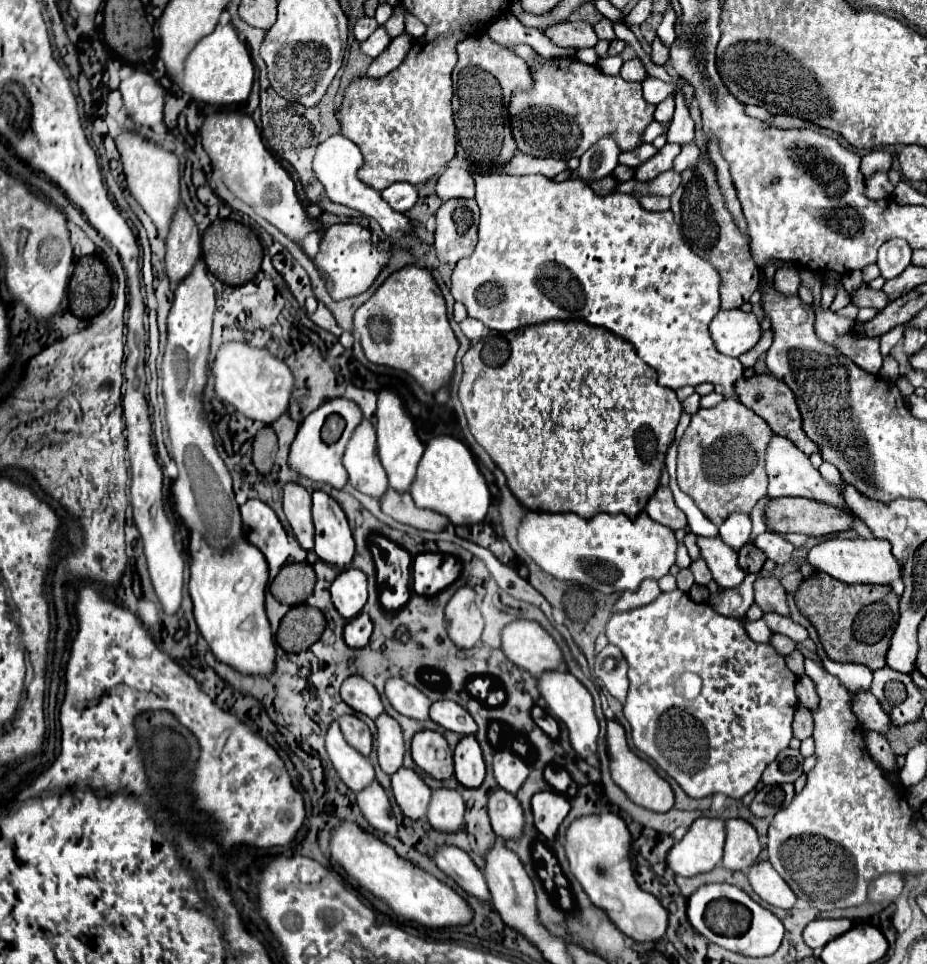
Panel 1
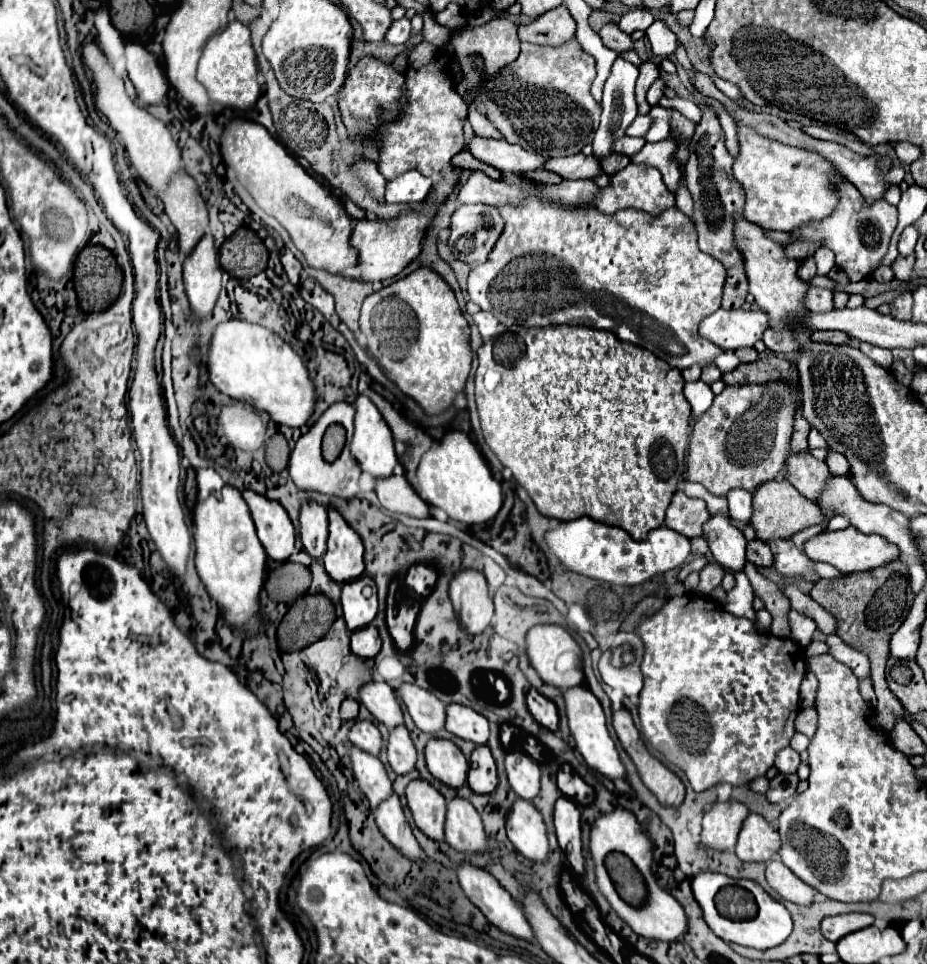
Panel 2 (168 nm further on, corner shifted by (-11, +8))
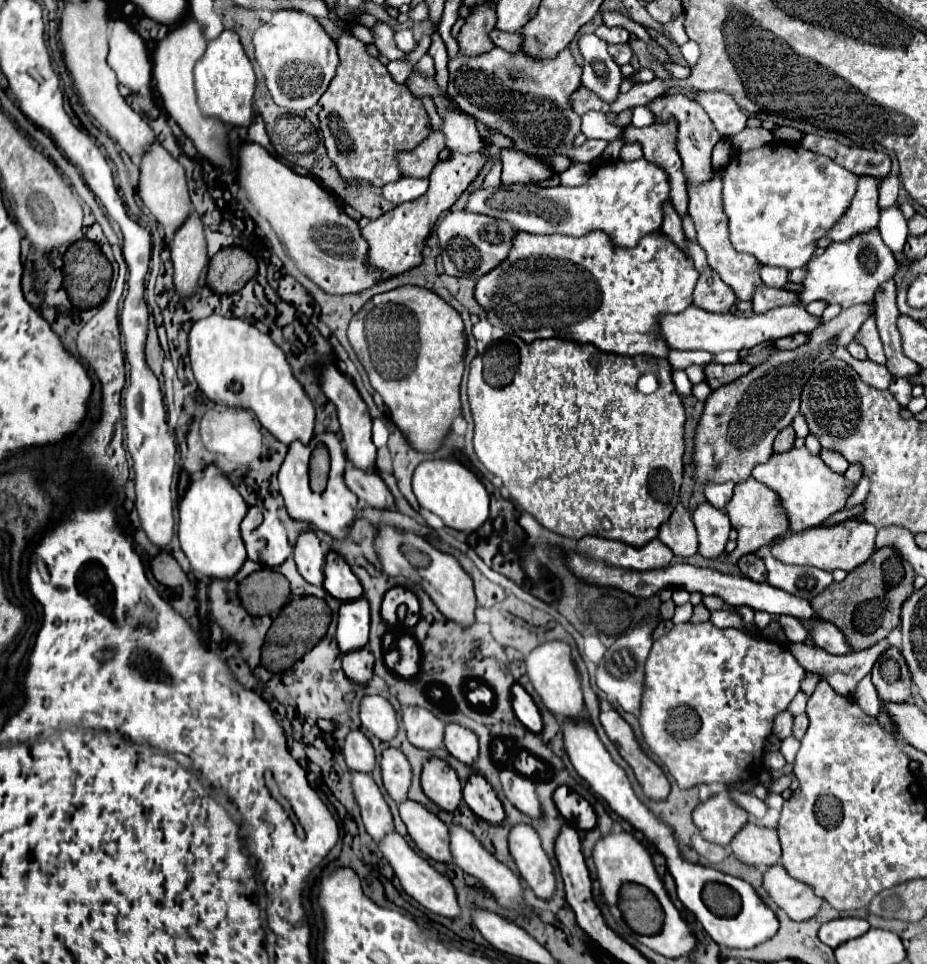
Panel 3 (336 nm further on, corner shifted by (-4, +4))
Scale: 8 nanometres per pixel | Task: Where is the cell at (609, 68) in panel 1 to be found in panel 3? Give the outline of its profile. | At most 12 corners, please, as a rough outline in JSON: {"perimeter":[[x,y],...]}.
{"perimeter":[[597,35],[579,37],[583,87],[615,101],[623,75]]}

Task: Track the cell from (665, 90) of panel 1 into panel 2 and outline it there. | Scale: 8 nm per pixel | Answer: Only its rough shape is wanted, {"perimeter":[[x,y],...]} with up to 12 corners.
{"perimeter":[[656,79],[646,95],[650,105],[658,105],[664,97],[666,85],[662,79]]}

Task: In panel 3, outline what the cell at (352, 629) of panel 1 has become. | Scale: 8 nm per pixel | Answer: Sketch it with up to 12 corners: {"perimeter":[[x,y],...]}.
{"perimeter":[[359,649],[343,657],[349,681],[367,685],[373,677],[371,651]]}

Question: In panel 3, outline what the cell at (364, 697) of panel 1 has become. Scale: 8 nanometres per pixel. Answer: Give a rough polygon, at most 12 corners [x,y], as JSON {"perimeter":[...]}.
{"perimeter":[[379,695],[361,701],[361,725],[381,741],[397,735],[397,715]]}

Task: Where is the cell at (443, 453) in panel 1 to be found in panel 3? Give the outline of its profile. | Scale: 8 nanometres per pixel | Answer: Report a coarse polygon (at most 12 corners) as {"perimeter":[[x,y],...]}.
{"perimeter":[[423,461],[413,493],[447,527],[489,517],[483,483],[459,461]]}

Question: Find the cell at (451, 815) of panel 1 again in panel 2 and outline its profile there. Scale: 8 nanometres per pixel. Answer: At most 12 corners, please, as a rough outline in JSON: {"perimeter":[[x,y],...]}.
{"perimeter":[[462,797],[446,803],[444,839],[456,851],[486,851],[482,819]]}

